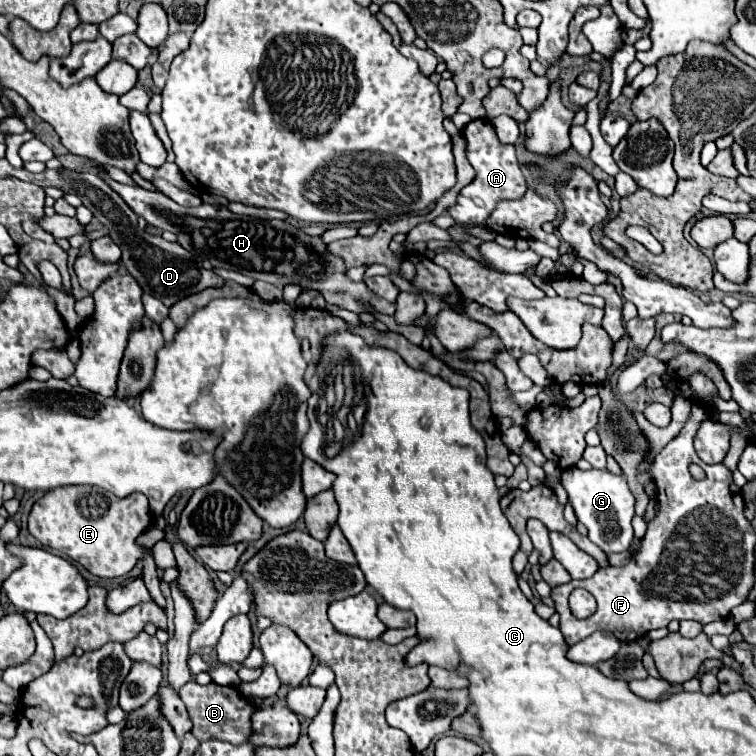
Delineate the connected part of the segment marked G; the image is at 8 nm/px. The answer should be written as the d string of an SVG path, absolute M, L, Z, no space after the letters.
M566 469L562 473L562 485L568 491L570 505L576 511L576 517L580 523L588 527L588 537L594 541L604 553L622 553L628 551L634 541L632 531L632 517L634 517L634 505L636 499L622 475L612 475L610 471L590 469Z

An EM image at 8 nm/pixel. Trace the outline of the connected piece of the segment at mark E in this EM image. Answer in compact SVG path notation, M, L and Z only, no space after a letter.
M72 485L46 491L34 503L28 517L28 529L42 545L60 551L86 567L92 575L106 579L130 573L144 557L146 549L138 545L136 539L152 523L154 515L142 493L132 493L120 499L106 489L90 485Z

